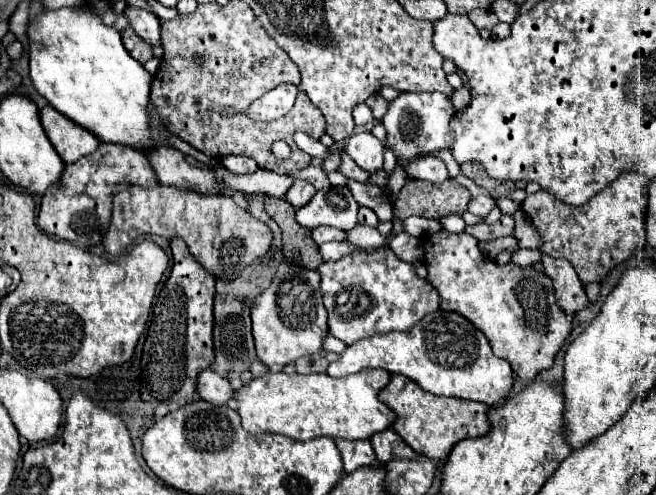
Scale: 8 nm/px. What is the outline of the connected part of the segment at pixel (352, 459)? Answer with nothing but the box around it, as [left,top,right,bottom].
[335,439,379,473]

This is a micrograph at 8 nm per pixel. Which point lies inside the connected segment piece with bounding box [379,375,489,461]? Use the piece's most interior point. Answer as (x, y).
(431, 425)

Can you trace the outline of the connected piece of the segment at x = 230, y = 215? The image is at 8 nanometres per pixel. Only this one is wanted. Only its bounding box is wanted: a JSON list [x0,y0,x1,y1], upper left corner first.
[103,185,271,279]

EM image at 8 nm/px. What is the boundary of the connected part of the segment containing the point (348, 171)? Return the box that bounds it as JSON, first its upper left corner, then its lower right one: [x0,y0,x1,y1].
[339,153,369,183]

